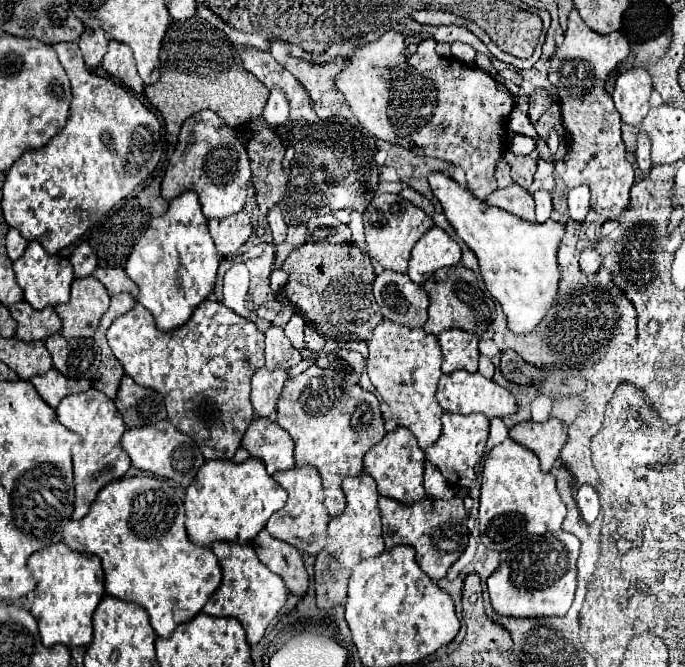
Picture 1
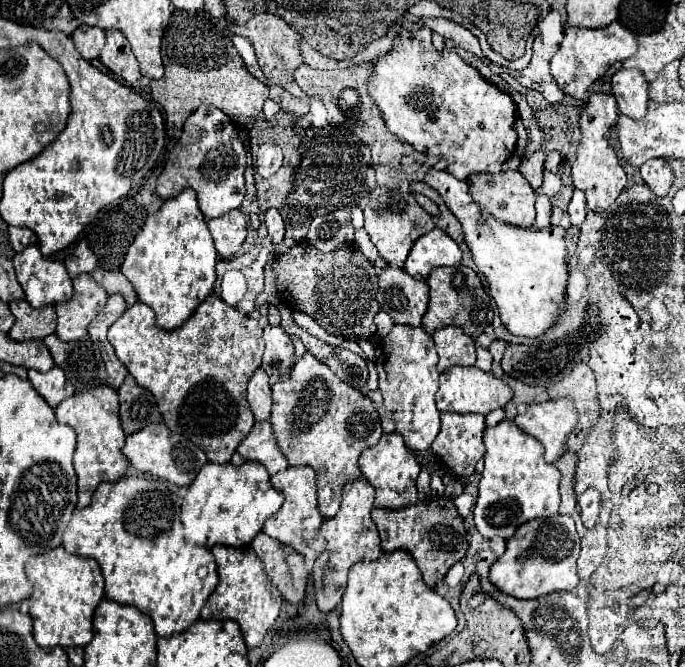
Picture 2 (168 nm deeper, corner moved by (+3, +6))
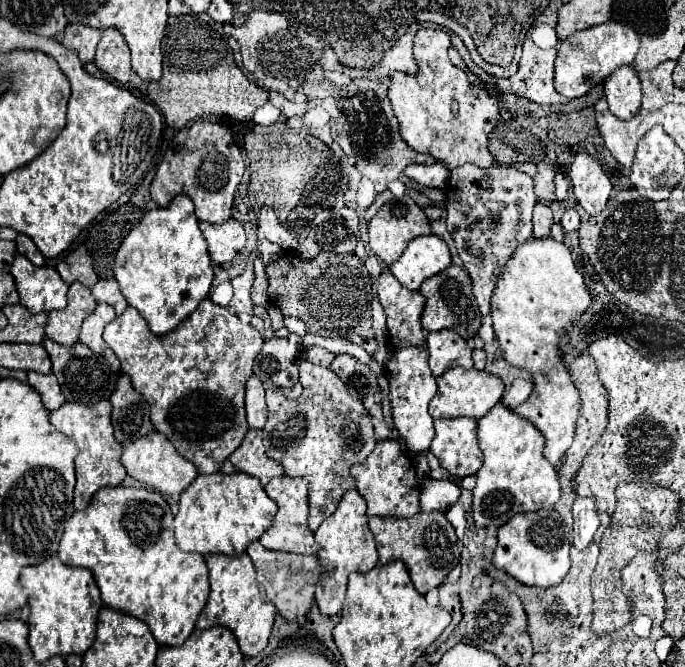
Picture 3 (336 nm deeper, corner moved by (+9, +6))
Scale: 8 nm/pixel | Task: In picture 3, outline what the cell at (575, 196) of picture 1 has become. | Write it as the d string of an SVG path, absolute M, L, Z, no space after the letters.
M568 208L568 210L564 212L560 224L562 224L564 232L574 232L574 230L578 230L578 226L580 226L580 216L578 216L576 208Z

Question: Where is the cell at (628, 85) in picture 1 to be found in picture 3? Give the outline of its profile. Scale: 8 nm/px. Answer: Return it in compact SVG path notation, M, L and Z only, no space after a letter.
M632 66L616 68L604 80L604 94L608 100L610 112L620 120L630 120L640 110L642 90L640 78Z

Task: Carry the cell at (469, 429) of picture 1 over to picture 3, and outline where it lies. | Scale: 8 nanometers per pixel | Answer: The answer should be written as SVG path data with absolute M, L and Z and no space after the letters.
M474 418L434 420L436 436L430 444L430 452L438 458L442 468L454 478L476 474L484 462L482 450L476 442Z

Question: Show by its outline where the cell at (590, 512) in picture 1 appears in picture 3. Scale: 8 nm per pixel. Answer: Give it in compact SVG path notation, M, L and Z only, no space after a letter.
M576 498L574 506L572 506L572 518L574 518L574 548L578 550L584 550L598 526L600 526L600 520L598 520L598 512L596 512L596 506L592 502L592 498Z

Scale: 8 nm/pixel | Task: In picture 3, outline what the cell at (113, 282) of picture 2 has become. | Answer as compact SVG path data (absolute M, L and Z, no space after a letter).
M104 278L104 280L98 280L96 286L92 288L92 294L96 298L96 302L104 302L104 304L110 304L116 314L122 314L126 310L126 300L124 296L120 294L120 288L118 288L118 282L114 278Z

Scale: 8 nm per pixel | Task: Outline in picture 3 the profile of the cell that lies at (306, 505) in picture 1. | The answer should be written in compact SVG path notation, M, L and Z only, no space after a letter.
M280 476L272 478L266 484L266 494L278 504L278 512L274 518L274 524L260 536L260 544L268 550L280 550L280 552L296 552L296 554L318 554L318 546L314 540L314 534L310 532L306 520L308 520L308 482L304 478L290 478Z

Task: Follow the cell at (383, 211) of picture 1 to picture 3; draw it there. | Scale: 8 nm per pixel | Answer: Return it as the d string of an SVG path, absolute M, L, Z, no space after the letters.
M402 196L402 198L394 198L392 202L384 204L378 210L378 214L368 224L368 234L370 234L372 252L384 264L392 264L392 262L396 262L400 258L402 250L408 246L410 240L414 240L414 238L418 238L422 234L430 234L430 220L426 218L422 208L410 196Z

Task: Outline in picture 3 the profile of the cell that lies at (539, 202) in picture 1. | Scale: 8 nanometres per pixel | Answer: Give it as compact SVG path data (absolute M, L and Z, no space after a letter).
M538 204L534 208L534 238L550 236L552 222L552 210L546 204Z

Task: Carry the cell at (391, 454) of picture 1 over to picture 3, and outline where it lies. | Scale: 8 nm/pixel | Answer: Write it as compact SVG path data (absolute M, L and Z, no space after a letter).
M380 440L374 452L360 466L352 466L350 474L356 480L356 490L368 504L368 516L408 518L420 512L420 482L416 478L416 470L410 468L410 460L396 440Z

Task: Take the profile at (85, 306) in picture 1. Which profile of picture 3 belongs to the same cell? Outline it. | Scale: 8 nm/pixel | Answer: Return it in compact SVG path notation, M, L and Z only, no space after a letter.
M80 282L70 284L68 288L68 306L64 310L54 310L48 314L46 322L46 338L62 344L74 346L78 342L78 332L86 316L90 316L96 308L96 300Z

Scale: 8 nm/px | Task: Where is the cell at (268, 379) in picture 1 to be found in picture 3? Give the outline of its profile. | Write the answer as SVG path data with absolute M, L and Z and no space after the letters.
M252 376L246 384L246 416L250 428L264 428L266 422L266 402L264 402L264 386Z

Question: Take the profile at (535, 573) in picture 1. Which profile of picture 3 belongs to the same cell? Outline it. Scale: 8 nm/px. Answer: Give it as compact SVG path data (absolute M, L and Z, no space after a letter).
M556 510L516 514L498 528L498 546L494 550L496 568L506 570L526 586L556 586L570 570L568 526Z

